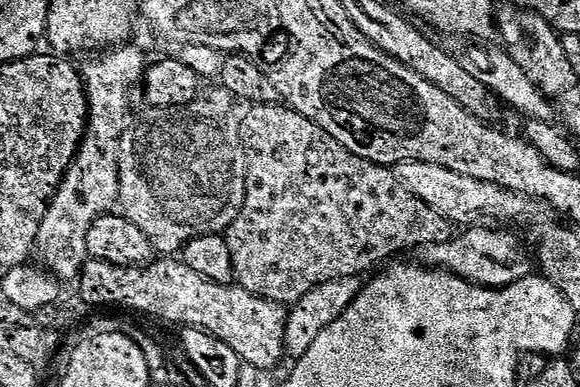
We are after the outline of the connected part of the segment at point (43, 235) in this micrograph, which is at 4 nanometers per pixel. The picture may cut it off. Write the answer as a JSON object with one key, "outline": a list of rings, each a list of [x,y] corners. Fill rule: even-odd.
{"outline":[[[120,46],[114,50],[103,50],[92,55],[87,65],[82,65],[83,86],[87,90],[87,132],[83,135],[83,143],[70,170],[63,175],[59,188],[55,191],[51,205],[47,208],[45,218],[41,222],[41,230],[37,230],[37,242],[34,255],[39,256],[38,263],[59,282],[78,281],[80,272],[89,257],[87,254],[87,235],[89,226],[97,222],[99,216],[106,216],[116,207],[119,198],[119,140],[129,127],[127,119],[131,116],[131,91],[137,88],[145,75],[143,56],[132,46]]]}

